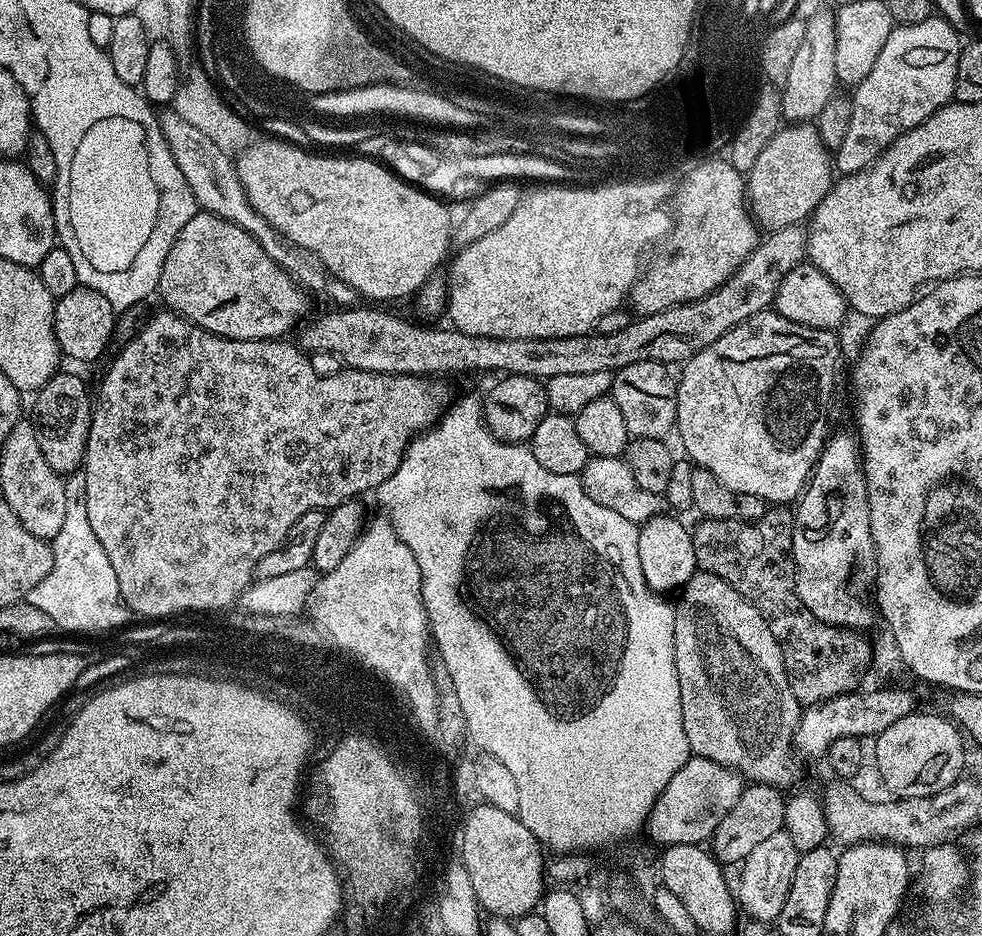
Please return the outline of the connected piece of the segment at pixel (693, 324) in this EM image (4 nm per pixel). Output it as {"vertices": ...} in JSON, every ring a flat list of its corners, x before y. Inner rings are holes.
{"vertices":[[801,225,768,232,750,258,746,258,718,290,658,314,633,318,630,326,618,330,618,334,593,330,586,336,570,338,482,338,451,326,423,328,387,312,384,306,344,306,332,310,336,312,313,315,299,329,298,343,309,354,338,354,341,365,349,368,395,376,410,374,440,378,445,375,443,372,500,372,496,374,535,376,546,382,558,378,558,374,591,374,597,370,615,374,620,368,634,366,634,362,679,365,698,354,698,350,710,346,710,342,718,342,718,338,722,338,726,330,738,326,738,322,746,322,746,318,765,311,775,301,776,287,782,278,790,274,794,266,805,263,807,247,808,237]]}

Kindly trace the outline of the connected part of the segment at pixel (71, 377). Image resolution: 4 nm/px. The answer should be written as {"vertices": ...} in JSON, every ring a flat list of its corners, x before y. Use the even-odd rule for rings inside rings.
{"vertices":[[57,371,50,382,46,382,46,386,35,393,33,400,36,401,32,404,30,420,35,426,38,448,50,468,60,475,68,476,83,465,94,400,90,392,88,396,88,388,82,377,64,371]]}

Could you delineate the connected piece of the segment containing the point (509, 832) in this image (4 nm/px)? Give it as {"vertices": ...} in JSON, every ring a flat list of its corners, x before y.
{"vertices":[[487,802,479,803,469,811,468,819,462,825,462,834,466,853,464,868,474,882,474,894,481,909,492,916,505,918,537,911,546,891,546,852,534,834,526,830,519,815,498,810,498,806]]}

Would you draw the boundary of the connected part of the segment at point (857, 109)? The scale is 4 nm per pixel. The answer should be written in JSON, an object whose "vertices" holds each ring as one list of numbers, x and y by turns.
{"vertices":[[934,14,926,22,901,24,893,27,890,38,886,38,886,46,882,46,882,54,878,54,878,62,870,69,870,74,855,85,851,93,852,113,850,127,842,146,834,150,834,168,837,173,849,176,861,172,863,168,871,168,872,163,906,130,918,126,930,114,934,114,941,106,953,99,954,74,958,74,958,58,962,47,961,33,953,28,947,20]]}

